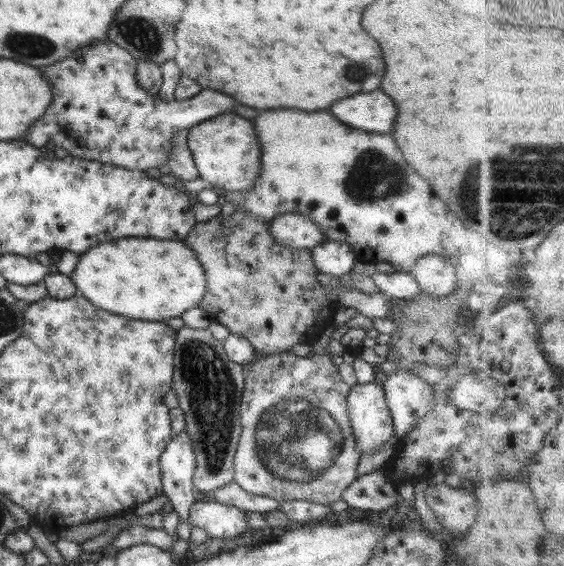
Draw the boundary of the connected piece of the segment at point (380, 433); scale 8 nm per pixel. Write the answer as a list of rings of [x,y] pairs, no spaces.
[[[378,380],[356,384],[350,389],[346,397],[346,413],[360,455],[375,453],[393,434],[392,419]]]

